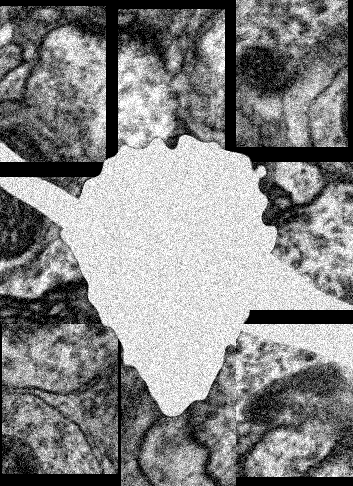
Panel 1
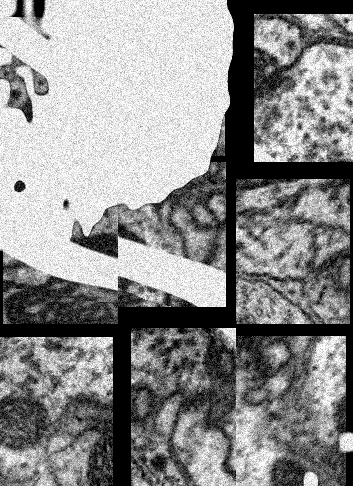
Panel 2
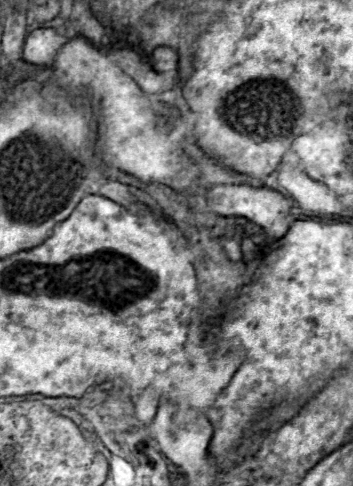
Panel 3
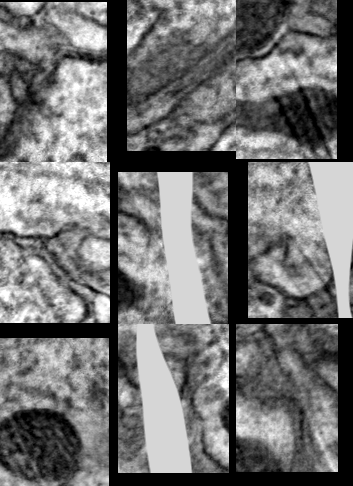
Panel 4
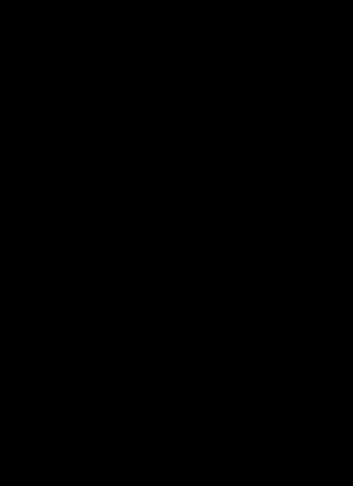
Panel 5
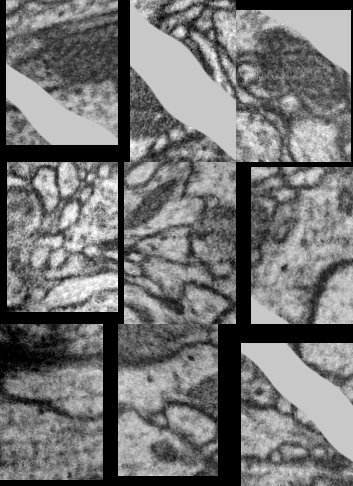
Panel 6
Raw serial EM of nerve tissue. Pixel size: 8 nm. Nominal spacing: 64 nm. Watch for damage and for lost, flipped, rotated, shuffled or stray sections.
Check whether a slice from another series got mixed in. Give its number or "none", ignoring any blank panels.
6

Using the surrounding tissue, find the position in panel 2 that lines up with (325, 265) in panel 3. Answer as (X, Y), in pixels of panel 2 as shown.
(334, 91)

